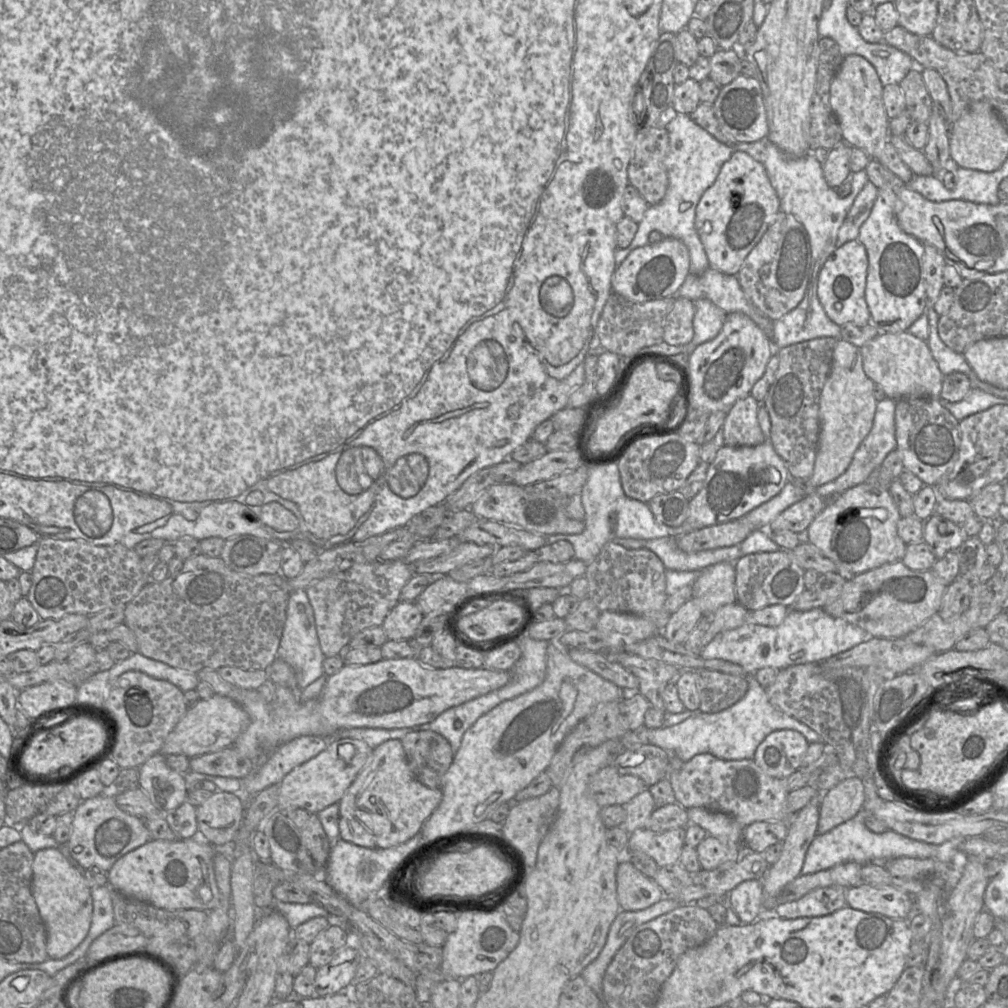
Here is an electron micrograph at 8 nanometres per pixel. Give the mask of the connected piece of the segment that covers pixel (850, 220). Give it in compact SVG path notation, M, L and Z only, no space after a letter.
M867 182L855 198L837 236L837 248L847 242L857 240L861 225L869 217L874 202L877 198L878 188Z

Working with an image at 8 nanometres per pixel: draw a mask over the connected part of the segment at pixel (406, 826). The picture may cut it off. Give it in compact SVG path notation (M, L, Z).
M391 739L373 748L365 766L358 773L339 803L339 838L366 848L390 848L399 845L421 832L425 821L442 799L440 788L421 784L409 768L399 739Z

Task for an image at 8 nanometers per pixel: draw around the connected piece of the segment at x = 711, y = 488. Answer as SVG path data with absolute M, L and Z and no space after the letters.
M761 404L757 419L765 441L757 446L721 447L709 464L702 489L689 500L686 524L693 530L739 519L754 508L777 495L789 482L790 473L775 452L769 437L771 422L768 411Z

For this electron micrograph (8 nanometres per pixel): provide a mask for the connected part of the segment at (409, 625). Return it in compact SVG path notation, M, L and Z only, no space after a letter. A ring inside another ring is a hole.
M415 601L399 602L388 613L381 627L388 640L408 640L415 636L424 616Z

